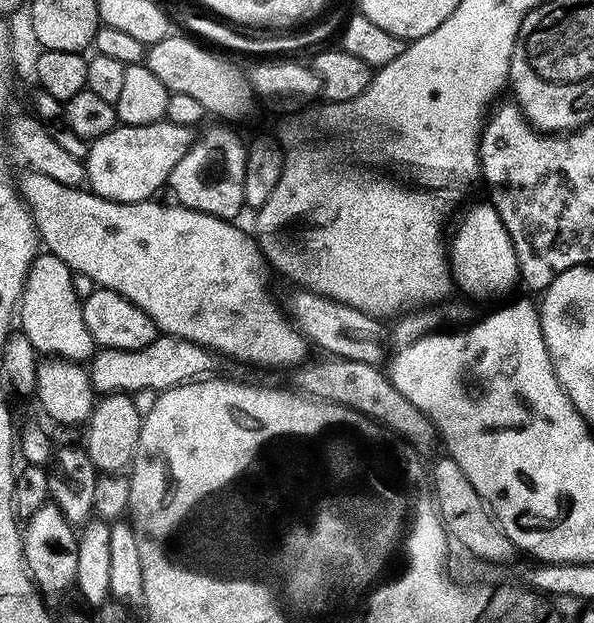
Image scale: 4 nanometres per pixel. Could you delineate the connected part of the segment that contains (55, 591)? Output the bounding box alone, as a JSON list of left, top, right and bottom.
[21,504,79,599]

